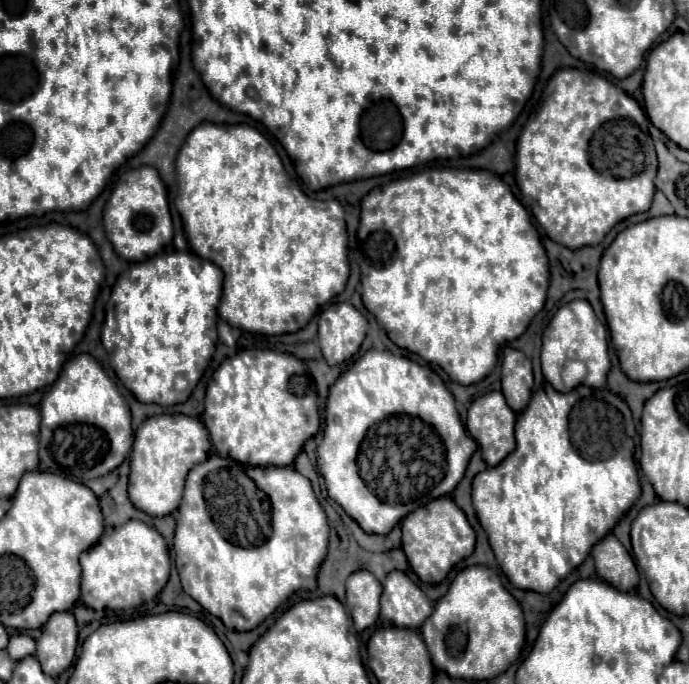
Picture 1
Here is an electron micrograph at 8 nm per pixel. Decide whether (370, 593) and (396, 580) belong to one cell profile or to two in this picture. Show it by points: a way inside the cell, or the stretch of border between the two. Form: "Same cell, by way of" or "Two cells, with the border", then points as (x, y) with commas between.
Two cells, with the border (380, 621), (379, 612), (380, 599), (383, 591), (382, 583)

